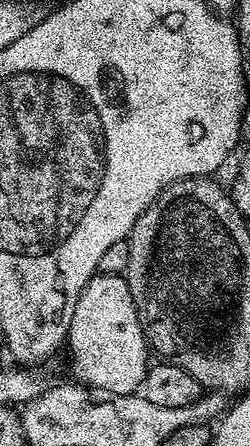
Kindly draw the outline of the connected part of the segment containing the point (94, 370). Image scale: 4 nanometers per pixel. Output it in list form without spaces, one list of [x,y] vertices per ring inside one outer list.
[[[118,274],[92,275],[86,288],[78,296],[78,304],[74,304],[74,316],[70,320],[66,351],[72,357],[72,374],[79,385],[87,386],[105,395],[134,394],[143,387],[144,377],[148,375],[150,365],[150,347],[144,330],[140,326],[140,317],[134,308],[134,296],[130,296],[127,277]]]

